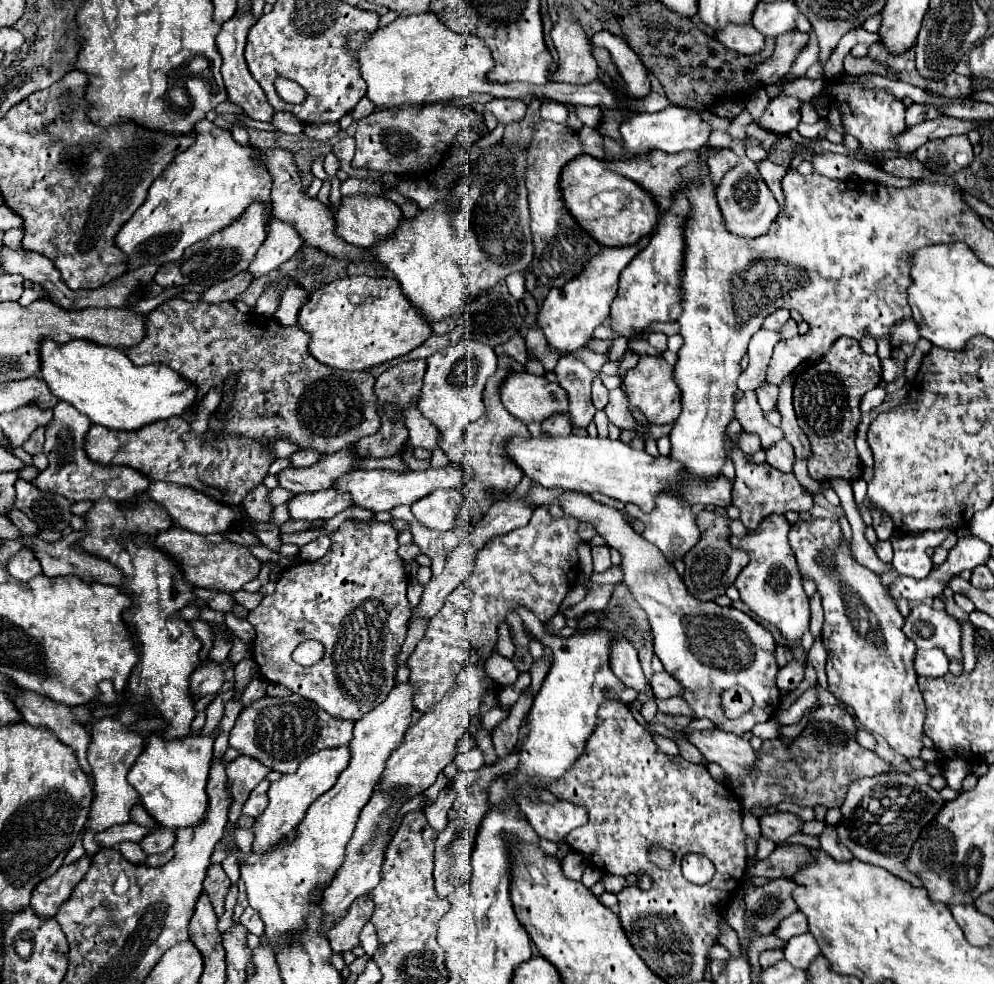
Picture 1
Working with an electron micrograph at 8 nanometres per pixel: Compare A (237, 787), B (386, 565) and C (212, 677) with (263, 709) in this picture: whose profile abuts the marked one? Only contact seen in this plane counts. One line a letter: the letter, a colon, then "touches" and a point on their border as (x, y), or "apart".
A: touches (258, 760)
B: touches (322, 707)
C: apart

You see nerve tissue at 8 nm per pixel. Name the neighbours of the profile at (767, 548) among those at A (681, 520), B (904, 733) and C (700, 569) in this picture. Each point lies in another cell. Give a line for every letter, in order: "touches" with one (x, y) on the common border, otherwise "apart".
A: apart
B: touches (793, 552)
C: touches (741, 549)

